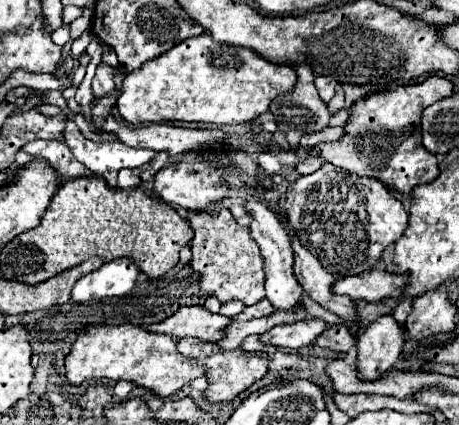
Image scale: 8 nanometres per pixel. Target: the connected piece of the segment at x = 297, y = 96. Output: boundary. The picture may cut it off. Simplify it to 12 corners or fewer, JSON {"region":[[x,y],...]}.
{"region":[[295,65],[297,85],[269,111],[291,147],[329,127],[309,65]]}

